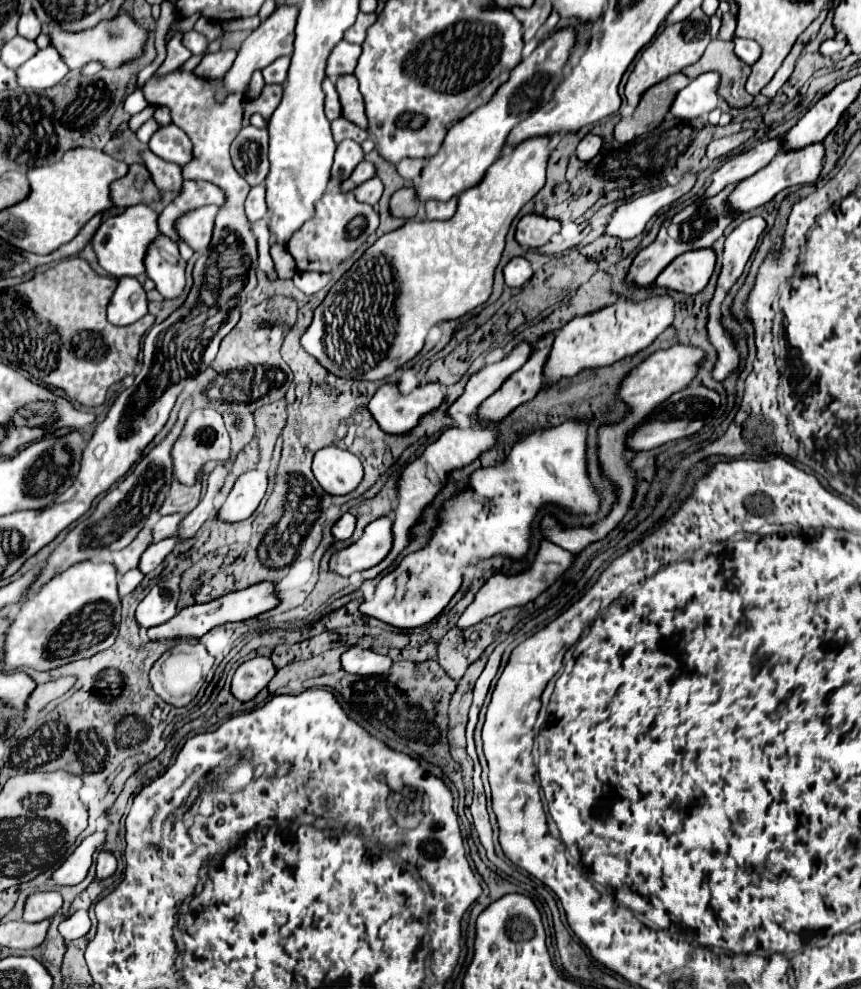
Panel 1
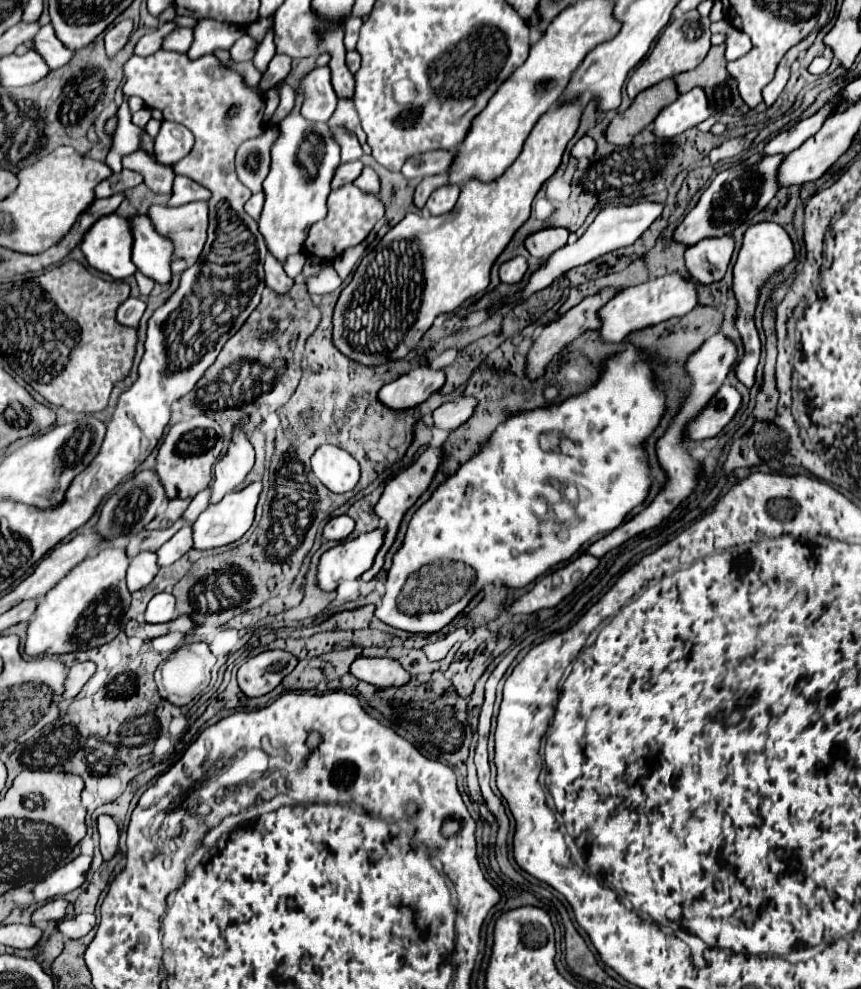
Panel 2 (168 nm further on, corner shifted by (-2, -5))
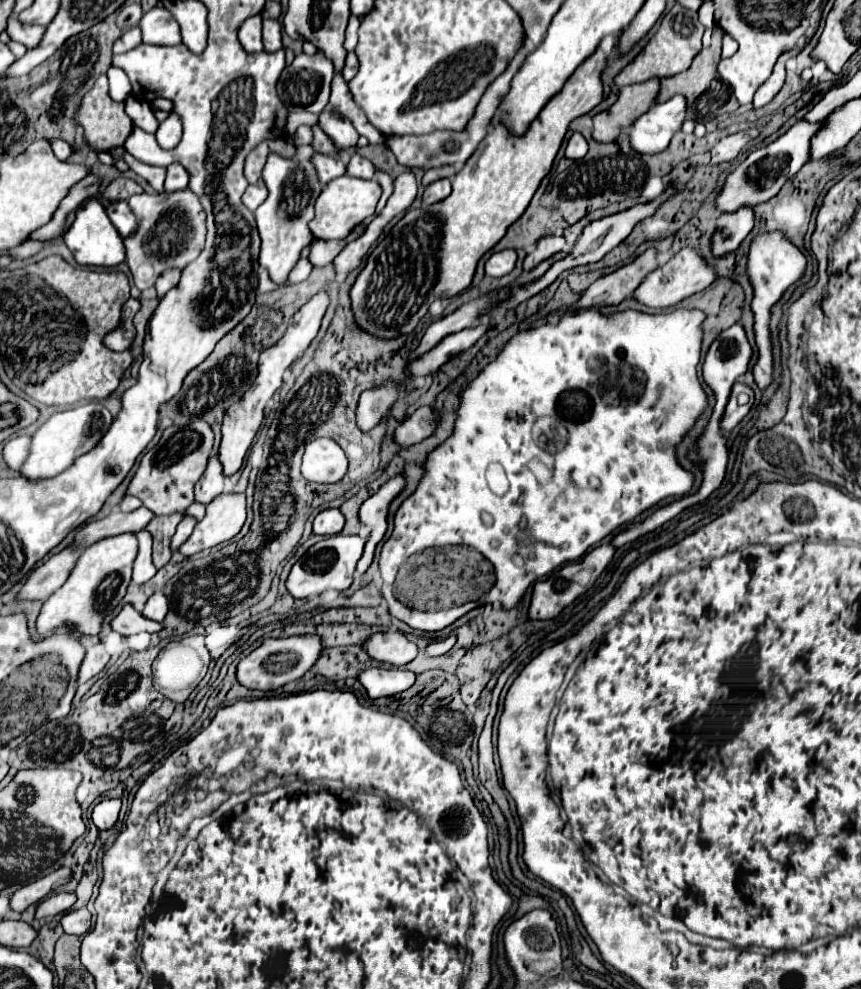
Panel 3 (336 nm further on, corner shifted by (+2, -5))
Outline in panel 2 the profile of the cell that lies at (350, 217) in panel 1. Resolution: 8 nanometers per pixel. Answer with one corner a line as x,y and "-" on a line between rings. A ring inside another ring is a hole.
354,183
342,185
328,195
328,215
310,227
304,251
308,255
318,255
326,261
334,261
348,247
362,243
382,215
384,215
384,205
376,195
360,191

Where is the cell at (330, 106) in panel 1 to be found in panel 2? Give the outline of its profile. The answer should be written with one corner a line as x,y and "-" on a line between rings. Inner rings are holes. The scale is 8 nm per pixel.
314,67
308,71
300,79
296,93
304,97
300,113
308,121
326,123
334,113
338,97
330,85
330,67

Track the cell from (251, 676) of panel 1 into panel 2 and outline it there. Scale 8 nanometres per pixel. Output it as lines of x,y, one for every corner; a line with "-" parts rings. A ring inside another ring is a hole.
274,649
248,659
238,669
238,685
248,697
270,693
296,667
298,659
290,651

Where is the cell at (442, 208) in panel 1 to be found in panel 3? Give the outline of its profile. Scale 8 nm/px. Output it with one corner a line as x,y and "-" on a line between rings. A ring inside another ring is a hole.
440,179
440,181
434,181
432,185
428,185
428,187
424,189
422,201
424,201
426,205
432,205
432,203
438,203
438,201
444,201
450,193
452,193
450,179

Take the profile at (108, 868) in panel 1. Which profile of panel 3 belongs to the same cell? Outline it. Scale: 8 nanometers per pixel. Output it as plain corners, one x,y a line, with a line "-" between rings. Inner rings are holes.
106,799
94,807
92,821
98,827
98,831
106,831
106,829
112,829
116,825
118,813
120,813
120,801
118,799

